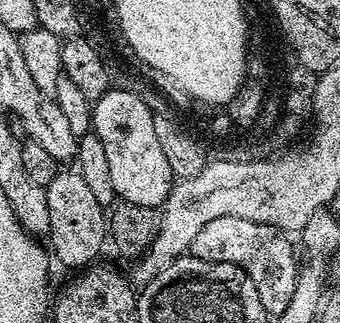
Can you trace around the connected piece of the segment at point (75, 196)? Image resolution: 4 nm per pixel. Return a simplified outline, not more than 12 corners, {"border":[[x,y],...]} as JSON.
{"border":[[77,170],[46,189],[47,236],[67,268],[94,265],[105,209]]}

